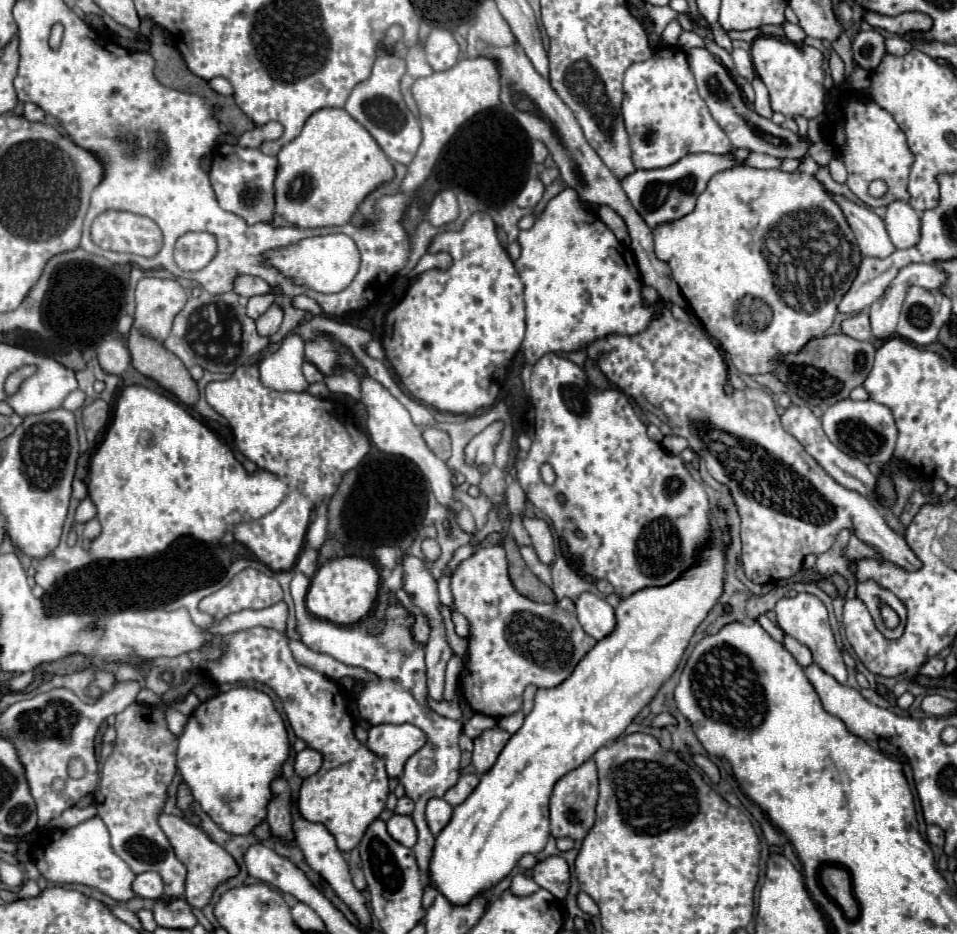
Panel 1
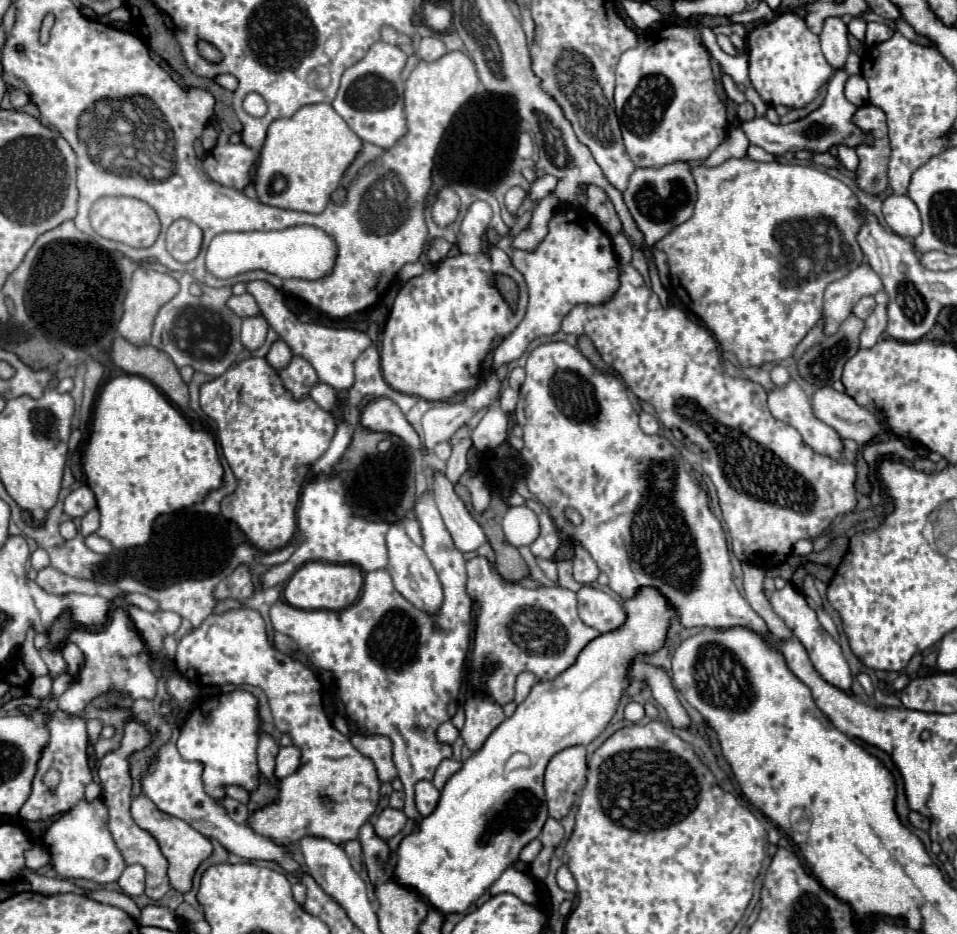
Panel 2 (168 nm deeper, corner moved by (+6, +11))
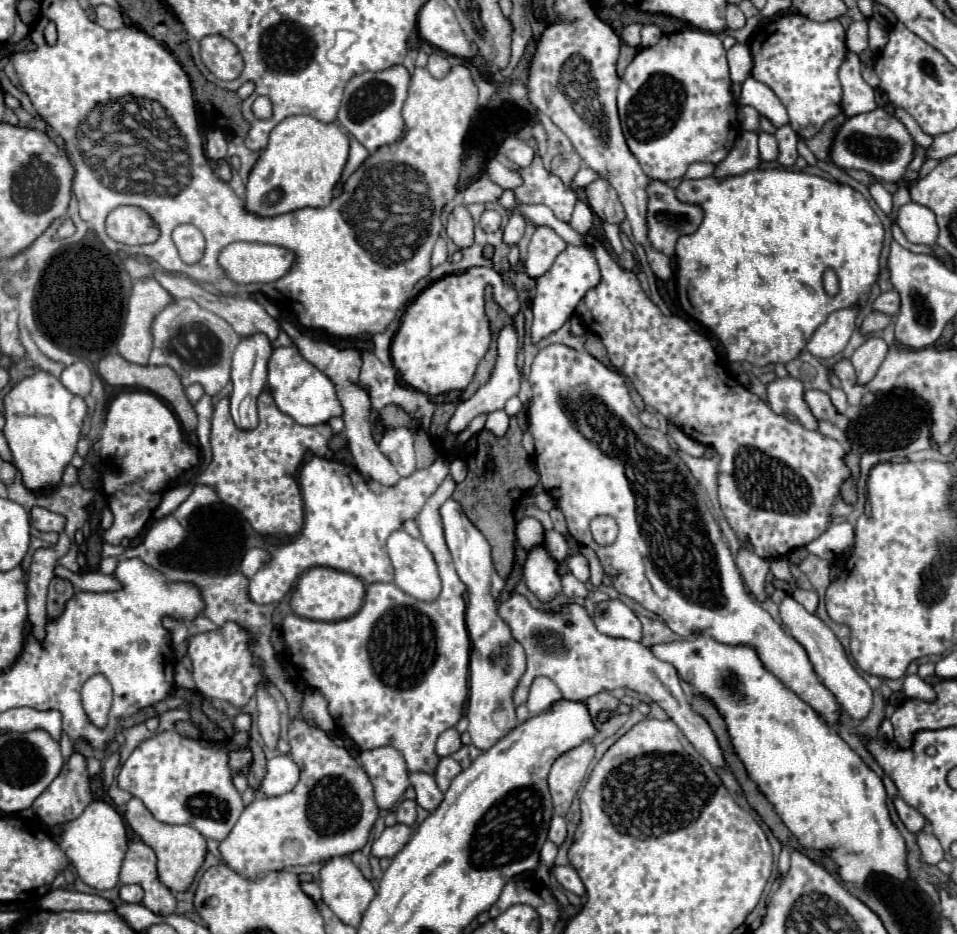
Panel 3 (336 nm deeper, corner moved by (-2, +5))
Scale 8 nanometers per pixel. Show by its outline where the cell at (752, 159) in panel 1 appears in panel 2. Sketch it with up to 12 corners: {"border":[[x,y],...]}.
{"border":[[732,128],[728,138],[708,156],[708,166],[728,158],[744,158],[748,152],[746,134]]}

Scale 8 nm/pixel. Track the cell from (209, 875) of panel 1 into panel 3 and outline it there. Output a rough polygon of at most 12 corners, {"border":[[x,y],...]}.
{"border":[[138,798],[124,818],[156,852],[160,882],[188,890],[206,856],[192,826],[158,822]]}

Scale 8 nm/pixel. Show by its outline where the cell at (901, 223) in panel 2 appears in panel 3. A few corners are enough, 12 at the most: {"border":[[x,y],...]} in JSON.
{"border":[[908,202],[896,222],[912,244],[936,244],[936,216]]}

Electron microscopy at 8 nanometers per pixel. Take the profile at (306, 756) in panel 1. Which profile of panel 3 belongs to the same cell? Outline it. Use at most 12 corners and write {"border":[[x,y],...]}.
{"border":[[290,756],[272,758],[258,794],[286,794],[296,786],[300,768]]}

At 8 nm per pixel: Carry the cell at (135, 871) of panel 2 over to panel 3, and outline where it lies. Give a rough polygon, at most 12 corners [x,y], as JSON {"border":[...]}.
{"border":[[136,884],[120,886],[122,902],[140,902],[144,890]]}

